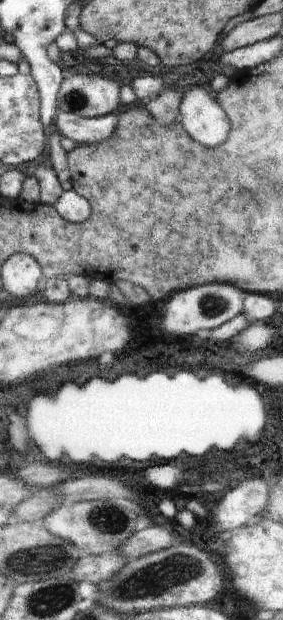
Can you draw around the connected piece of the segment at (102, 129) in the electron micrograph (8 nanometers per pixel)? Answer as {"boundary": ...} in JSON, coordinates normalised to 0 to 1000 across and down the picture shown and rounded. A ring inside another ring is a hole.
{"boundary":[[[212,177],[194,203],[216,219],[244,221],[272,234],[290,234],[382,226],[406,218],[424,198],[424,185],[410,182],[364,190],[304,190],[265,181]]]}

